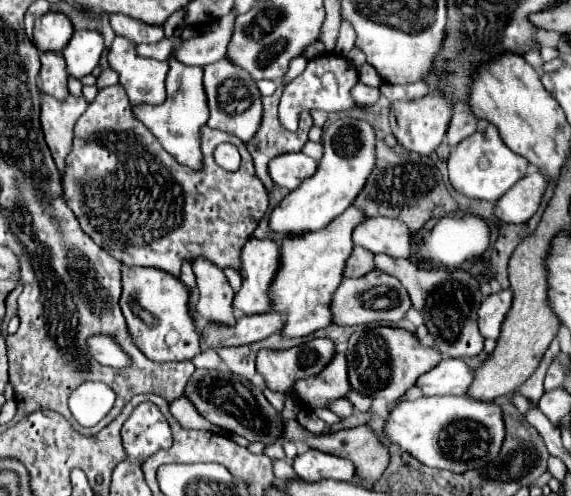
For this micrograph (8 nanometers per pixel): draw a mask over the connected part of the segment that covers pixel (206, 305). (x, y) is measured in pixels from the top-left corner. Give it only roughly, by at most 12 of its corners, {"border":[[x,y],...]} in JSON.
{"border":[[204,256],[192,262],[206,320],[234,324],[234,290]]}

